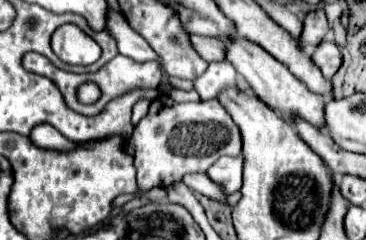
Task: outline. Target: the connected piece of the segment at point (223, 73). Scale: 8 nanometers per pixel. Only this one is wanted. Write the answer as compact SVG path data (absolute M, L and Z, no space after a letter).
M222 61L210 63L208 71L194 81L194 89L198 91L200 99L216 99L220 91L232 87L234 83L236 83L236 69L230 63Z

